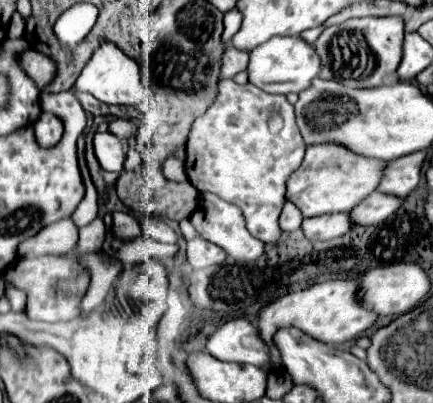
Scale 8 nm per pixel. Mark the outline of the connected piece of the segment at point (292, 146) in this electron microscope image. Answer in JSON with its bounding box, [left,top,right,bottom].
[186,80,306,244]

